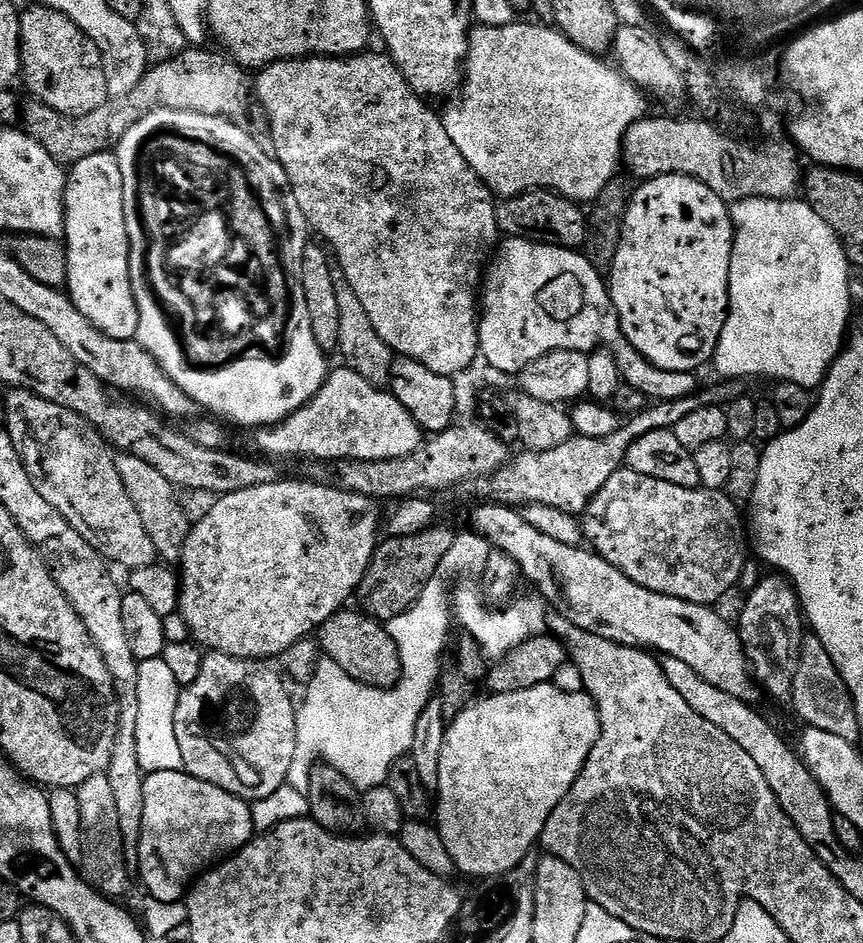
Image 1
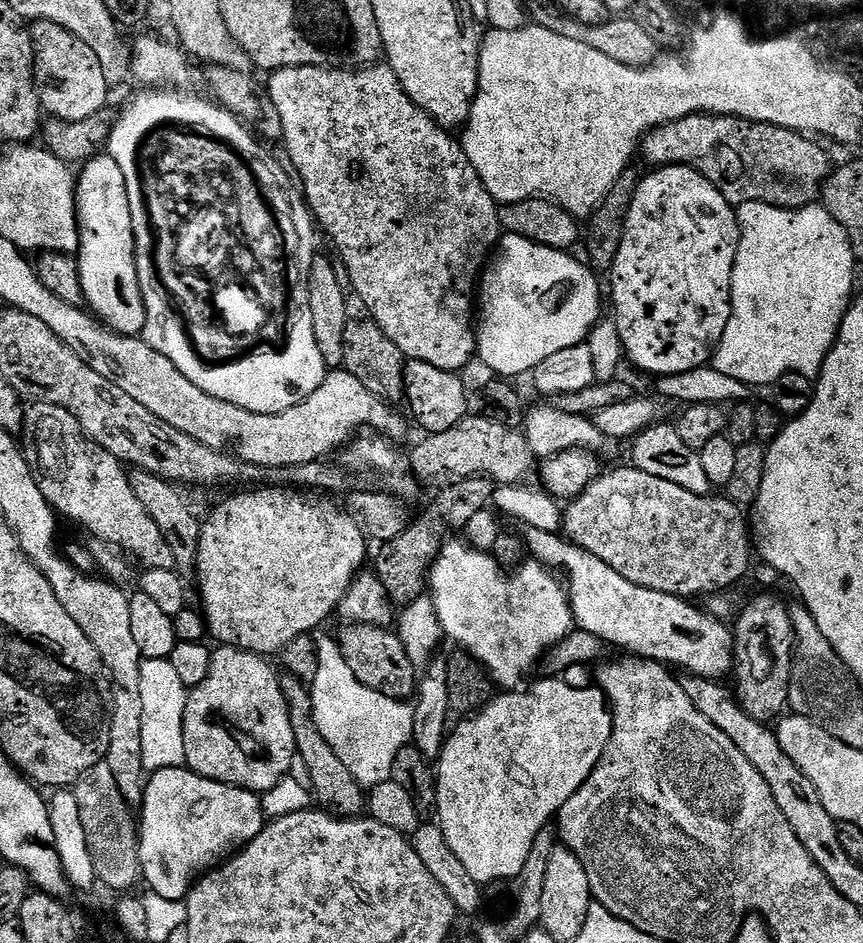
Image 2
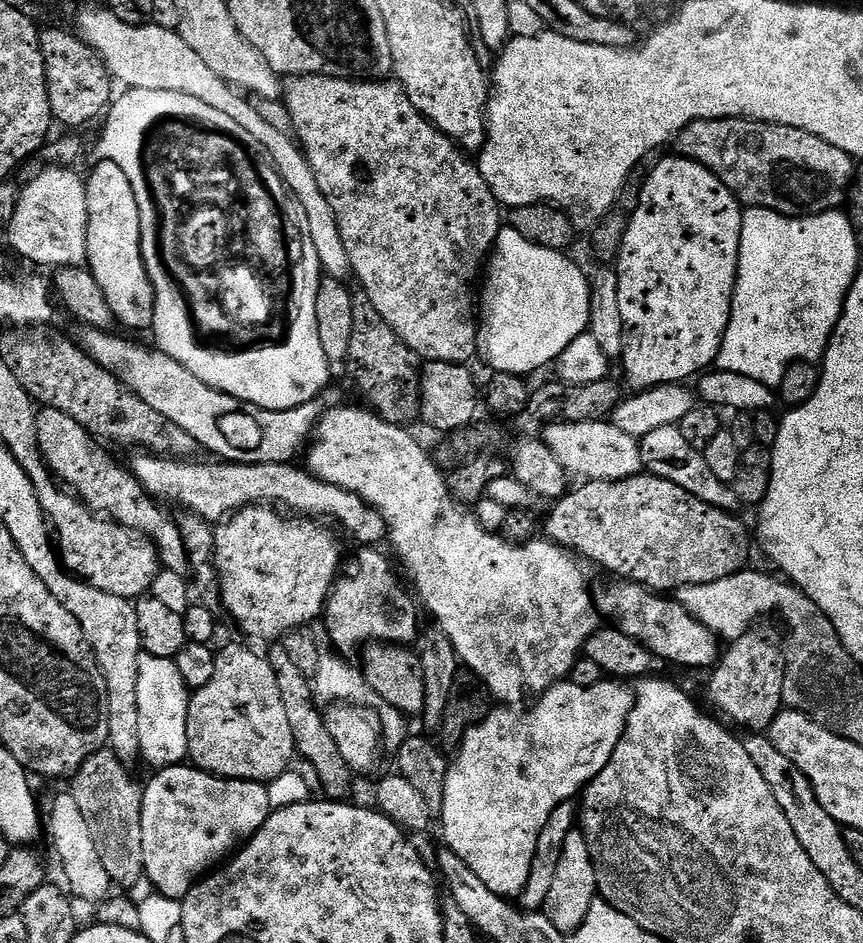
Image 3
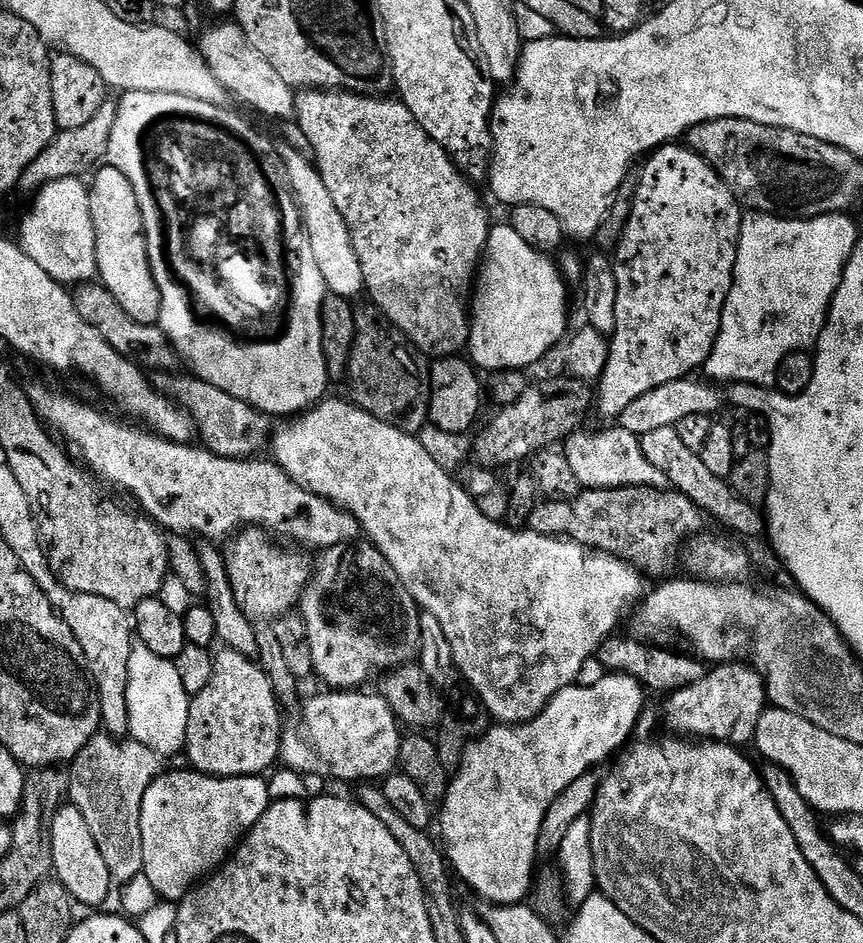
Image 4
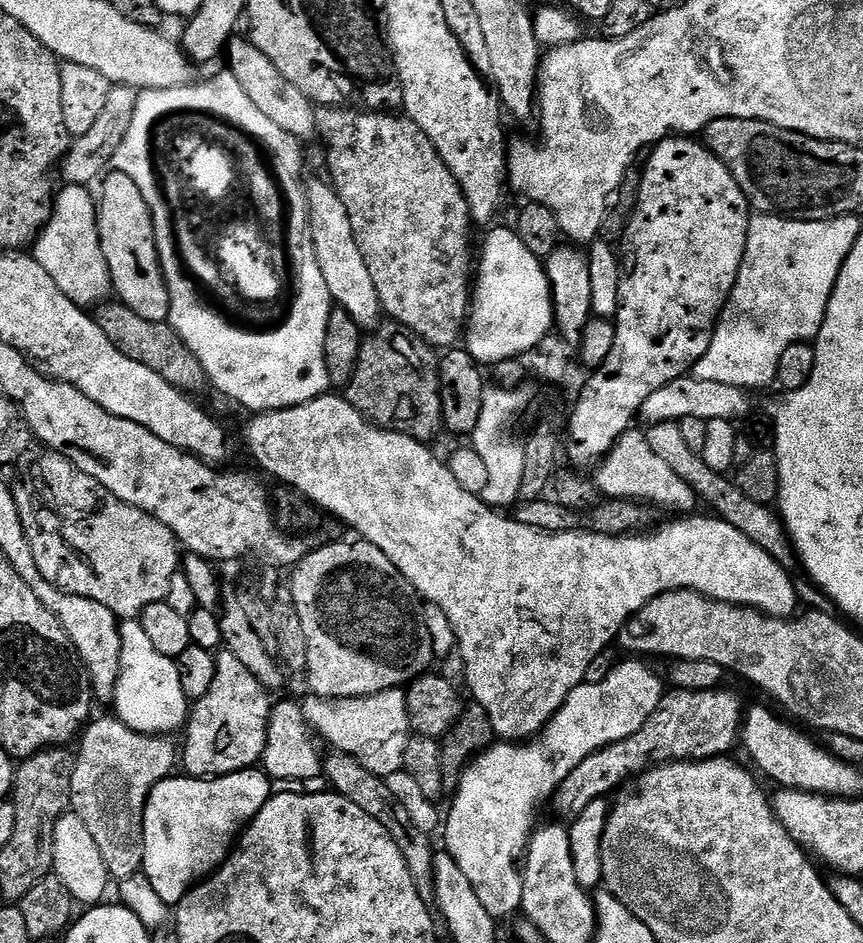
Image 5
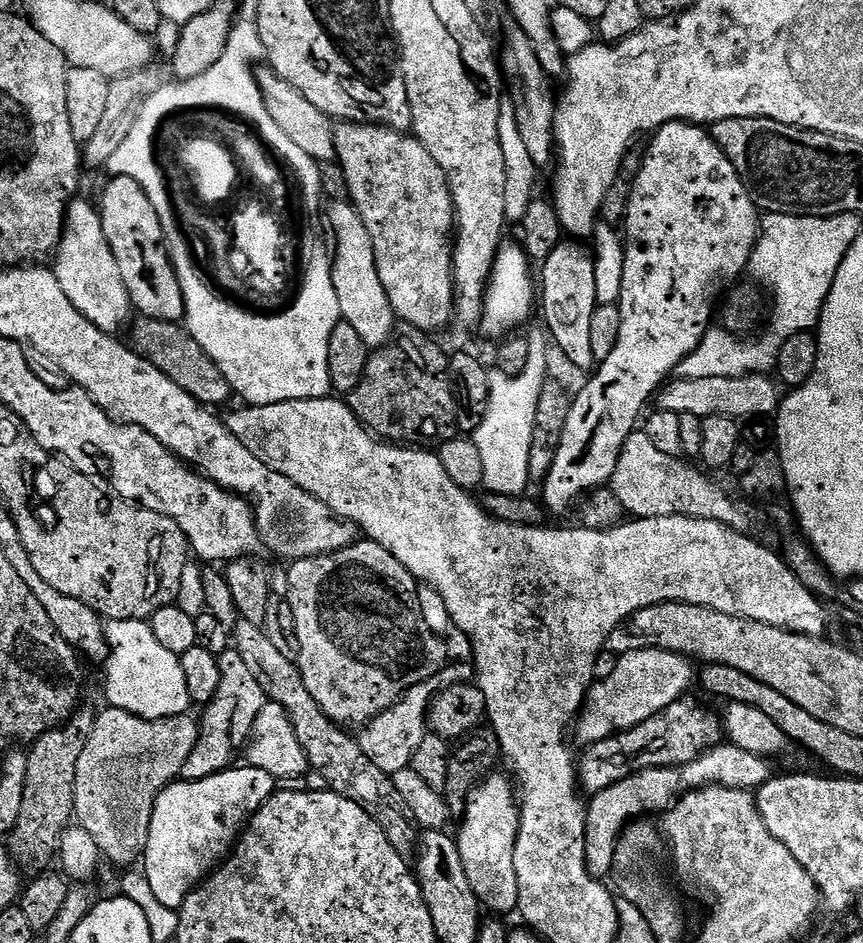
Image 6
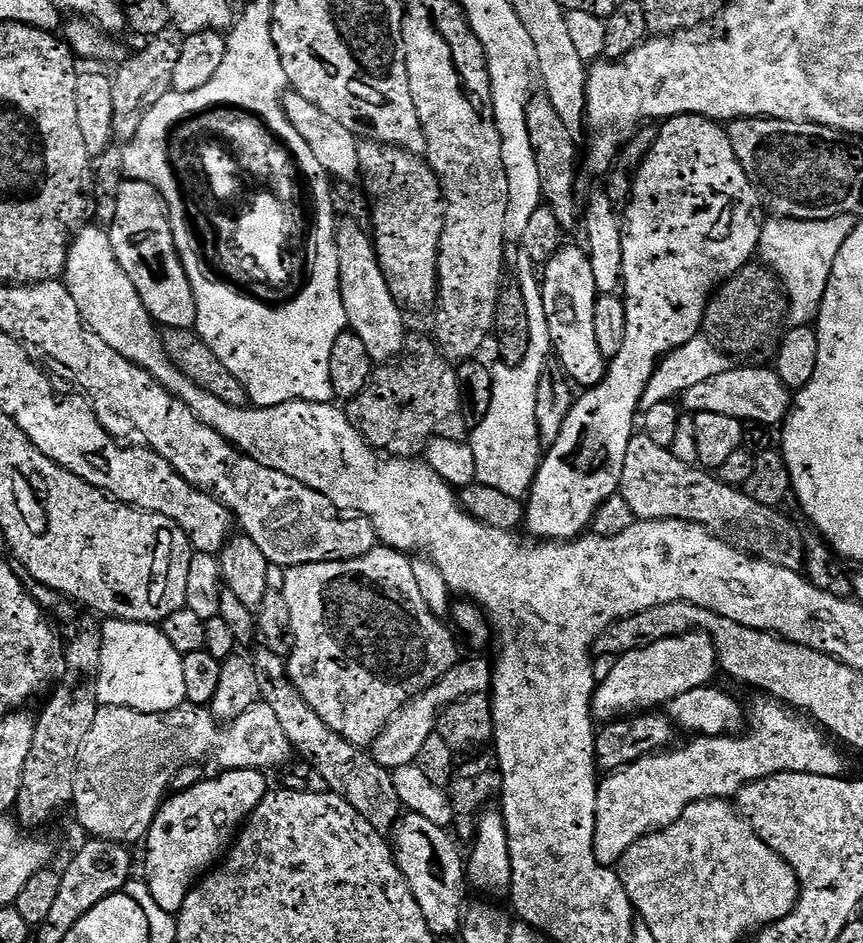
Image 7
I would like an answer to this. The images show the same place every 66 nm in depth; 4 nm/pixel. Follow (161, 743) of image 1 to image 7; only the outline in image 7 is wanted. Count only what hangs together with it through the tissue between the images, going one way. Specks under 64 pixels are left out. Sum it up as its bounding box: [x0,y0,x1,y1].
[96,619,186,714]

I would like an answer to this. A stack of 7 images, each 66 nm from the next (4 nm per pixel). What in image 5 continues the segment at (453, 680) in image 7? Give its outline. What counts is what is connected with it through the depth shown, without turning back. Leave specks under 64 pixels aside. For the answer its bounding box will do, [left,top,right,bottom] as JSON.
[304,689,414,778]

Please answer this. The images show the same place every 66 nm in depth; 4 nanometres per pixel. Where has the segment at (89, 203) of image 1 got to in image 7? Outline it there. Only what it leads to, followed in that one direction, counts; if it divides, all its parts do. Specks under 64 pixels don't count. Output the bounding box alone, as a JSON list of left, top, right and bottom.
[108,180,195,330]

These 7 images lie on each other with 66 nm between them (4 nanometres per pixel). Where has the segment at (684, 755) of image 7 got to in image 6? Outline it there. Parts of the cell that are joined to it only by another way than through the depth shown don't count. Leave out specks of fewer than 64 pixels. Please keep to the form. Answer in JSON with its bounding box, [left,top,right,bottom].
[584,742,770,878]

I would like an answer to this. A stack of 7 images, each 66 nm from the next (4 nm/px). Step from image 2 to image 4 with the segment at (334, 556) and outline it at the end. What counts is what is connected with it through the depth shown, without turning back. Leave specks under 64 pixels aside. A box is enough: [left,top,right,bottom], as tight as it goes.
[223,526,314,622]

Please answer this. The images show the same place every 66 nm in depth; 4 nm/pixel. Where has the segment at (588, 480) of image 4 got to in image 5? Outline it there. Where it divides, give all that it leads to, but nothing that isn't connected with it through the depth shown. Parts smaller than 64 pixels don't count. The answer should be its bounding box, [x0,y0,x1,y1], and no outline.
[594,426,698,514]

